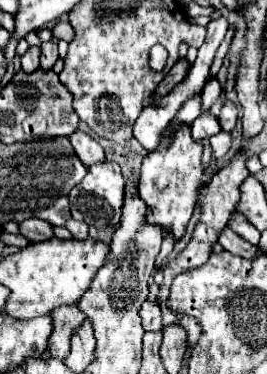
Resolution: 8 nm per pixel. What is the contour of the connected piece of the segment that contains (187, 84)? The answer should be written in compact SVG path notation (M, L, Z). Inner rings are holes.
M225 17L211 19L211 23L207 25L207 39L205 39L205 43L203 43L201 49L199 49L197 61L195 61L193 69L191 69L189 77L187 77L183 83L179 83L179 85L177 85L169 95L165 95L163 99L159 99L159 103L147 105L147 107L141 111L141 115L139 115L139 119L135 121L135 127L133 127L133 137L143 145L145 151L151 153L151 151L155 151L155 149L159 147L159 139L161 139L163 131L169 127L169 123L171 123L171 119L175 117L175 113L181 109L181 105L183 105L183 103L185 103L193 93L201 91L201 85L205 83L205 77L207 77L207 73L209 73L209 67L211 67L213 55L215 55L217 47L221 45L221 41L223 41L223 37L225 37L225 33L227 33L227 27L229 27L229 23L227 23Z

